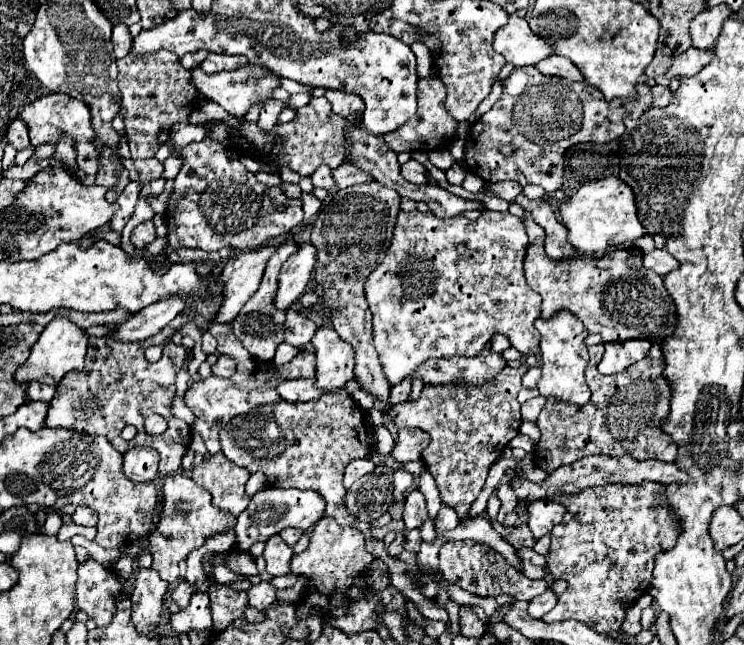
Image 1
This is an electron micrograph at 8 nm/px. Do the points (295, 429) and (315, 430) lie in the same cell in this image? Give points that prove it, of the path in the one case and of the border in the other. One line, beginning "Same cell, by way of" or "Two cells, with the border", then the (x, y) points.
Same cell, by way of (305, 431)

